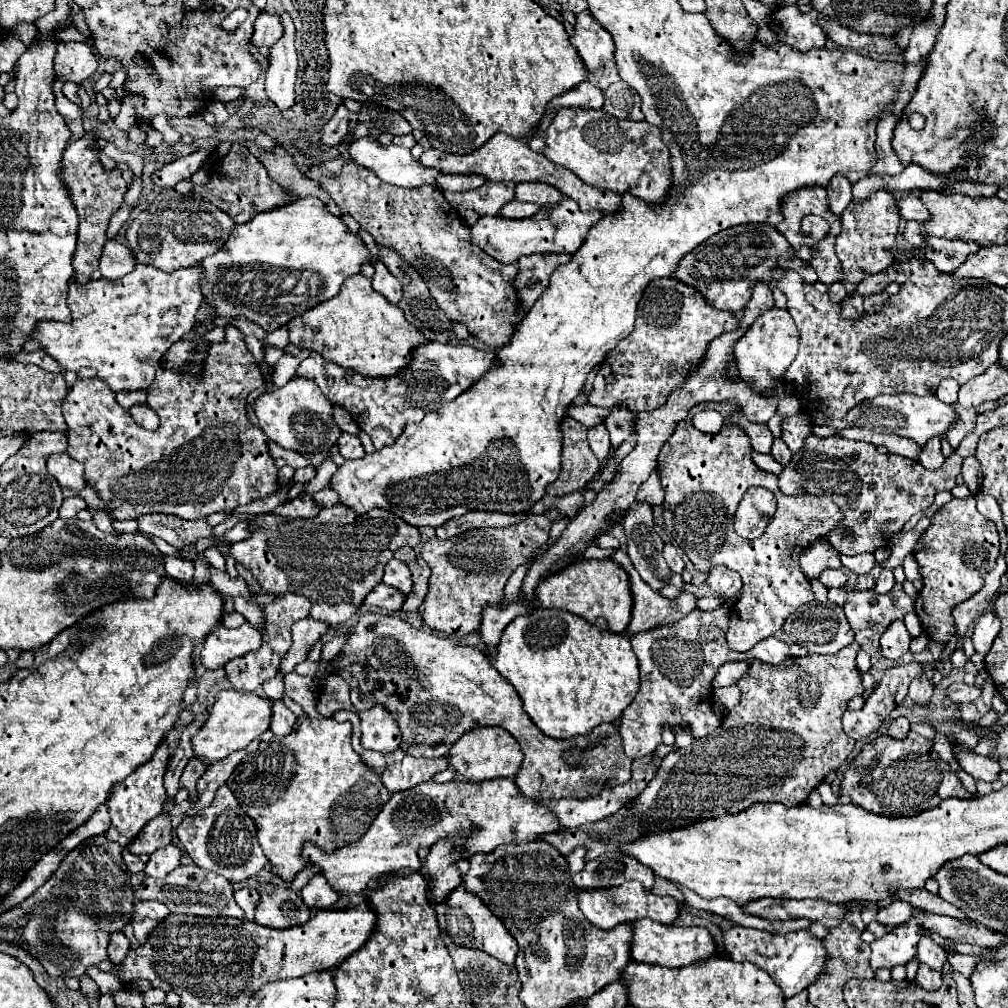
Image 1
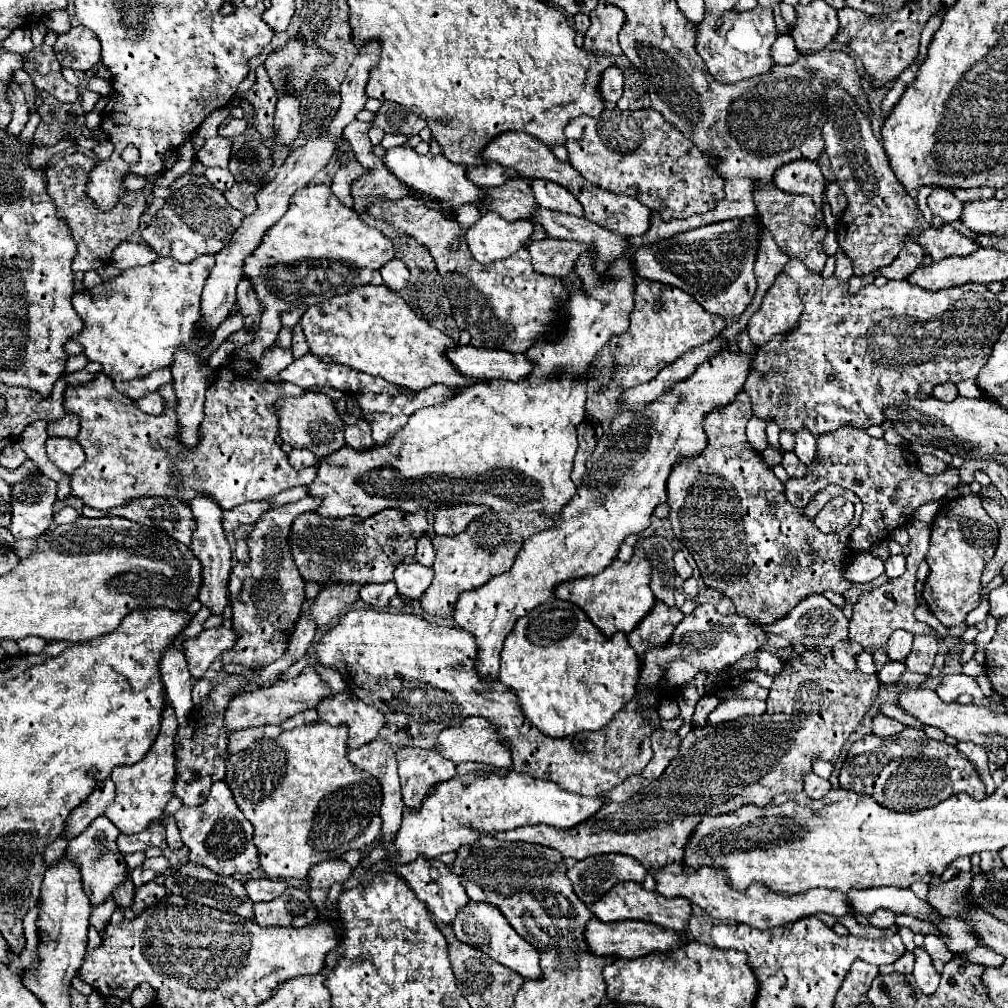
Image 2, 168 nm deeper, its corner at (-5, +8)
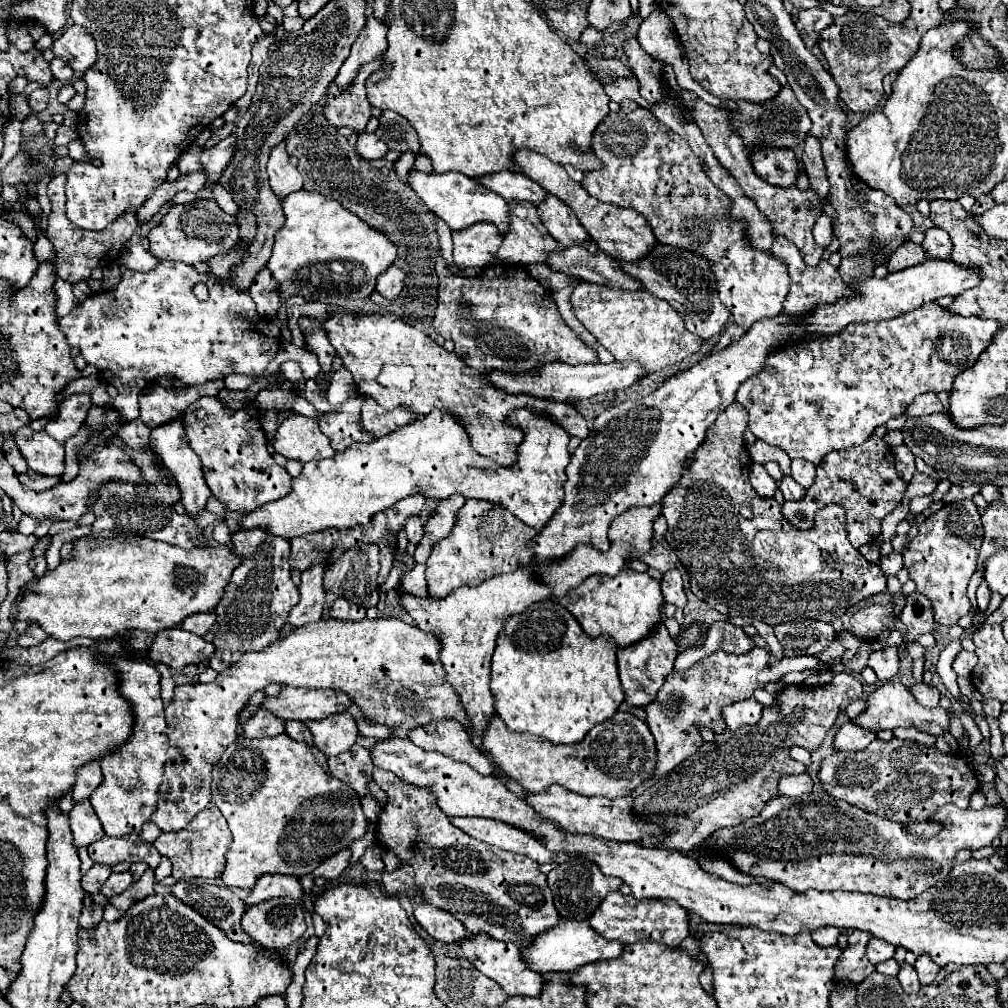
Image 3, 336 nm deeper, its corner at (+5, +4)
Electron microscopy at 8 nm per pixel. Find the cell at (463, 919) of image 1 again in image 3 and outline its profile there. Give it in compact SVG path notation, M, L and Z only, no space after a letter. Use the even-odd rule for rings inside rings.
M476 933L476 935L468 935L468 939L464 939L464 943L460 943L462 955L486 977L494 979L508 995L530 995L530 997L538 997L542 991L542 977L532 971L528 965L524 965L524 959L520 955L520 947L516 947L514 943L504 943L504 941L496 941L486 933Z

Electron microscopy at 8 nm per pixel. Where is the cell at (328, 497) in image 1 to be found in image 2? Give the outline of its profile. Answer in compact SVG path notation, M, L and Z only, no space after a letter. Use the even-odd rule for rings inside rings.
M300 499L284 507L264 513L248 535L246 543L250 549L250 563L238 563L230 573L230 597L232 597L232 629L238 635L238 643L222 655L222 663L240 663L244 667L270 665L280 659L288 647L290 633L306 601L304 579L292 559L288 545L290 523L304 511L318 507L314 499Z

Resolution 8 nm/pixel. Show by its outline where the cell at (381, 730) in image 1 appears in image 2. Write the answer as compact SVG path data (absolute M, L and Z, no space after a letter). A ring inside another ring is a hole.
M348 693L326 699L326 703L320 703L316 711L322 721L348 727L348 749L358 749L364 743L374 741L384 725L382 713L376 707L364 705L360 699L350 697Z

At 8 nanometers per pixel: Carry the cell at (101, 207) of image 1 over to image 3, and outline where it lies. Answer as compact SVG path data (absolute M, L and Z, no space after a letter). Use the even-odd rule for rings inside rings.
M54 173L52 181L48 183L48 197L52 203L52 211L48 215L48 229L46 237L54 245L56 251L56 273L60 279L68 283L78 283L90 277L92 269L96 267L106 267L112 261L116 261L124 249L124 243L134 235L138 221L136 221L136 211L128 211L128 215L120 215L112 227L106 227L104 231L84 231L76 227L68 217L66 217L66 195L64 195L64 183L66 183L66 173Z

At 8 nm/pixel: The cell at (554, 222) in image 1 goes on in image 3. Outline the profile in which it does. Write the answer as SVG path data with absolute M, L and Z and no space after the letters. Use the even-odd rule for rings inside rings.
M474 223L464 231L454 231L454 263L460 269L476 267L482 269L494 261L496 251L502 243L502 233L496 231L494 223Z

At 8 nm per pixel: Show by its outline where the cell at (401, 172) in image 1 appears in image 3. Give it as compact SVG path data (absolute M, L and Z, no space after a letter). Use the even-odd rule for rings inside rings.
M410 169L406 177L406 185L414 189L416 195L426 203L426 207L434 211L440 219L444 219L454 231L466 229L480 221L494 223L500 229L500 233L506 233L508 229L508 203L500 195L488 191L486 187L478 185L474 179L468 179L462 173L456 173L456 171L422 173L418 169Z

